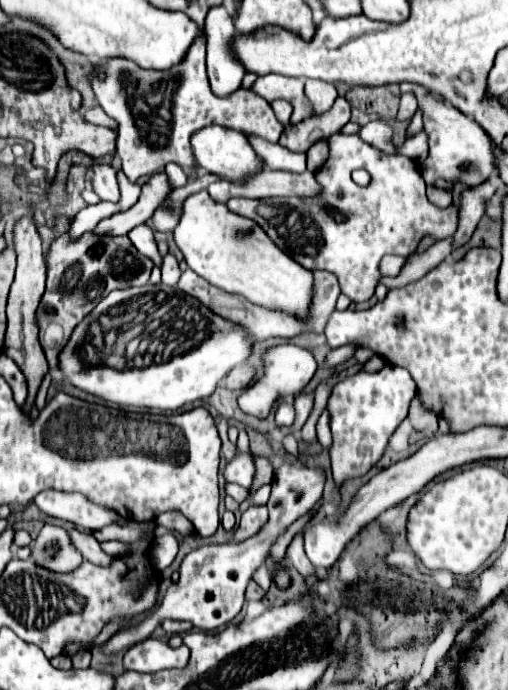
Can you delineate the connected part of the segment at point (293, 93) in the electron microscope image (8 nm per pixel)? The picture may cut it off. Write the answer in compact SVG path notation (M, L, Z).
M266 74L266 76L258 76L256 82L252 84L252 90L265 98L269 103L274 100L288 100L294 106L292 124L298 124L300 120L304 120L308 116L310 104L304 96L304 80L306 78L290 78L290 76L282 76L282 74Z

